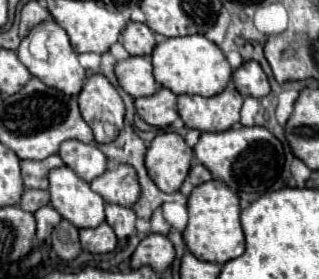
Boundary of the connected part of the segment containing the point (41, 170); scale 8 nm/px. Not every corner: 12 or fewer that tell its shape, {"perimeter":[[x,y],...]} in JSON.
{"perimeter":[[59,155],[21,161],[23,185],[47,189],[49,171],[61,167]]}

